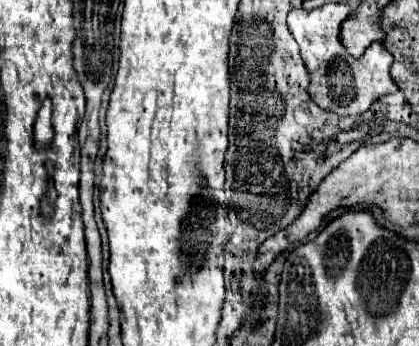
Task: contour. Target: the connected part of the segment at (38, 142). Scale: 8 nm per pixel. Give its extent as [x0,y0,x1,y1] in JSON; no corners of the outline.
[35,99,53,153]

